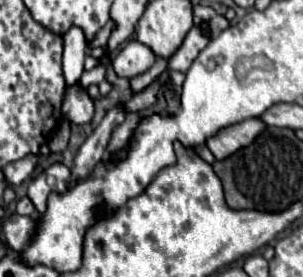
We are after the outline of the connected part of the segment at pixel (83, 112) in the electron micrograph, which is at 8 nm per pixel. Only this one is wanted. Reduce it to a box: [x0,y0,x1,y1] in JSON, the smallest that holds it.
[62,85,94,123]

